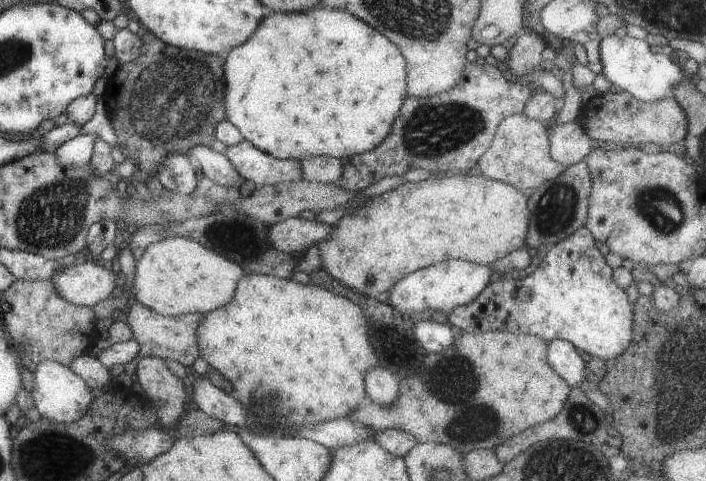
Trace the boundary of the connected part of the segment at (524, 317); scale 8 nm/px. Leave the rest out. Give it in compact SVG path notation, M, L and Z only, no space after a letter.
M584 226L573 231L567 238L547 248L545 258L524 278L515 275L504 276L487 283L473 300L453 307L448 313L448 321L457 333L480 333L486 330L507 331L511 334L535 335L548 342L563 339L577 350L597 356L603 361L616 357L632 341L634 316L632 305L626 292L611 277L611 268L595 247L593 235Z

